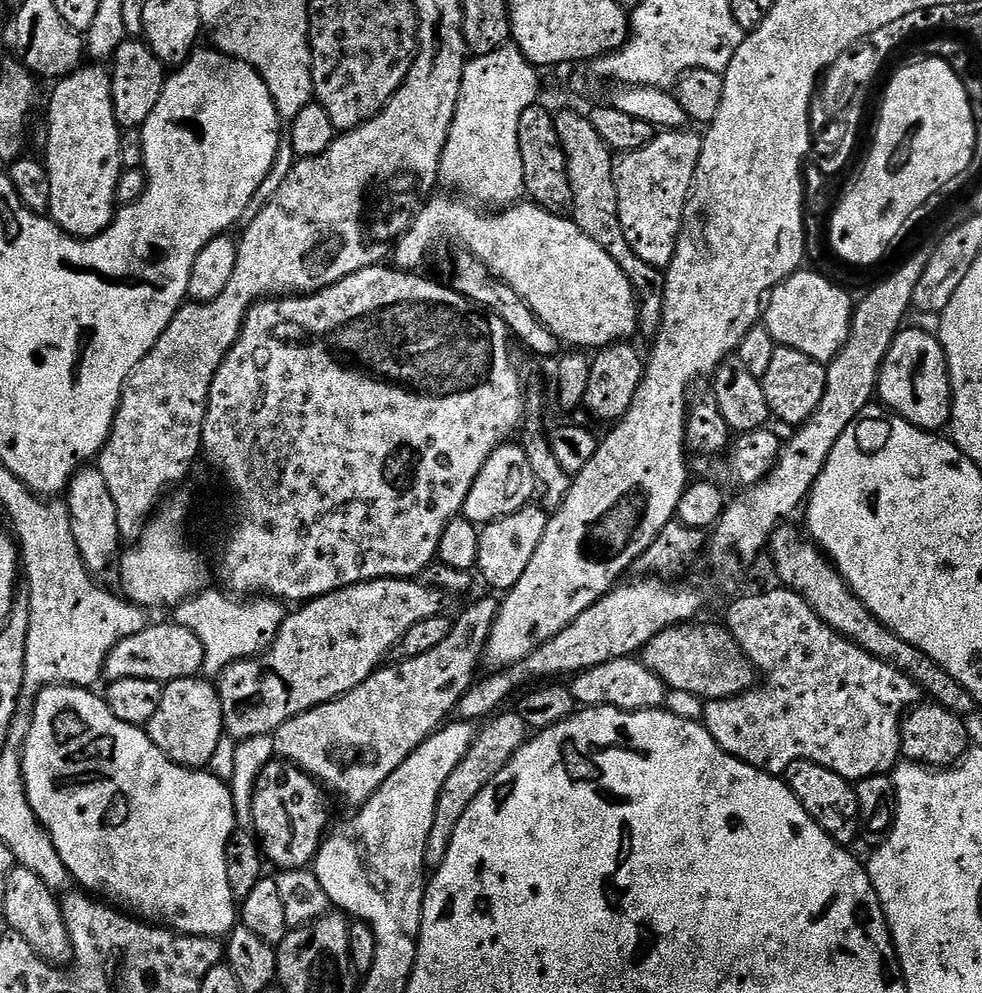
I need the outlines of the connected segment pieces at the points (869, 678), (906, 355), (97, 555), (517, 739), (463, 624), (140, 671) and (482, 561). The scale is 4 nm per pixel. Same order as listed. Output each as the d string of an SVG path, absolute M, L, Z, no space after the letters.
M776 586L773 592L760 592L757 596L744 596L741 600L734 601L728 608L726 627L738 642L741 650L748 655L748 661L752 663L752 667L762 677L762 684L764 680L764 688L756 686L751 692L744 692L740 696L731 696L728 700L709 700L705 703L702 723L714 738L714 742L718 742L718 746L722 746L722 750L726 750L734 758L763 772L784 774L794 762L809 760L826 770L834 770L834 774L853 782L891 773L896 765L901 763L900 722L918 700L916 697L916 692L918 696L918 686L906 674L902 674L894 666L866 654L866 650L862 650L846 637L839 636L826 622L822 622L822 618L818 618L818 614L797 592L791 592L789 588L783 586Z
M905 326L894 338L880 371L878 400L915 428L933 434L952 423L952 383L944 347L939 339L920 328Z
M85 466L72 475L72 481L66 489L66 503L74 542L89 573L104 572L111 564L113 567L121 551L122 537L118 530L118 510L114 506L114 498L106 487L106 478L102 478L99 467Z
M501 711L488 722L490 724L485 723L483 725L485 728L481 727L477 731L476 741L470 746L466 758L462 758L462 762L454 766L454 774L446 778L446 786L442 786L438 806L434 810L434 826L430 826L430 838L426 842L425 869L435 870L442 866L446 858L446 850L450 850L450 838L454 838L454 830L458 830L458 822L462 822L462 814L470 810L470 802L474 802L474 798L478 798L478 794L486 790L486 786L498 774L498 770L502 770L502 766L506 766L506 762L514 758L516 751L528 739L530 735L528 723L520 717L519 711L508 711Z
M484 596L481 600L474 601L460 617L455 617L452 620L450 634L446 636L445 641L440 643L439 646L434 646L434 650L426 650L426 654L418 654L418 658L410 658L409 660L400 658L397 659L397 664L389 663L387 666L381 666L370 674L370 678L366 678L366 682L354 686L354 690L350 690L345 696L339 696L338 699L332 700L328 704L314 706L294 718L282 722L282 726L278 726L278 730L272 733L270 737L270 743L276 747L275 755L279 759L288 761L289 764L296 765L296 767L301 768L304 772L309 772L316 781L324 785L329 793L335 794L335 792L340 792L341 798L349 800L353 806L365 804L380 789L382 782L386 782L386 778L390 778L390 774L394 774L394 770L398 770L398 766L402 766L402 762L406 762L406 758L410 758L410 754L414 754L414 750L418 746L422 746L422 742L426 742L431 738L436 733L436 729L441 727L451 717L448 715L451 712L453 715L459 709L460 699L465 696L468 689L472 687L474 681L477 679L478 673L476 671L480 668L480 660L482 664L482 661L485 659L490 630L492 629L493 622L496 620L497 611L498 604L495 599L492 601L490 597Z
M169 622L169 624L149 623L146 630L122 638L110 650L104 663L104 676L109 681L118 678L150 678L159 684L169 684L178 678L200 676L204 671L204 651L198 634L186 630L186 626Z
M529 506L518 510L514 514L506 514L506 518L498 518L494 522L483 525L480 528L480 541L478 542L478 558L476 559L475 571L492 588L497 588L500 594L507 593L522 578L526 566L530 566L530 558L534 558L534 550L538 550L538 542L542 542L542 534L546 534L549 513L543 507Z

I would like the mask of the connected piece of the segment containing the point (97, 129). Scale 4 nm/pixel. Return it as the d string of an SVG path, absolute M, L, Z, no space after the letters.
M81 66L55 85L52 101L48 104L48 156L46 163L50 174L50 206L48 212L53 224L77 238L101 236L112 227L118 205L116 187L122 171L120 138L122 129L116 123L112 101L112 78L104 66Z

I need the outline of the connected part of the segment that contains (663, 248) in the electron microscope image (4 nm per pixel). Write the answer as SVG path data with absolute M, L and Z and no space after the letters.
M664 130L646 146L633 152L617 155L612 162L614 174L614 190L618 194L618 218L622 222L622 230L626 234L626 242L630 242L630 250L642 258L642 262L650 262L650 266L666 270L676 256L676 247L680 241L680 229L684 227L684 211L688 205L688 197L696 183L698 158L704 145L703 135L693 130Z

